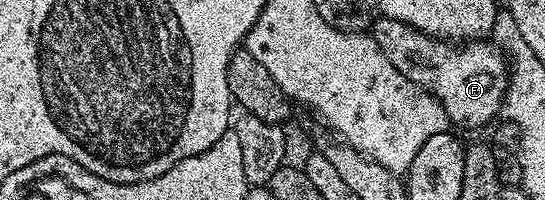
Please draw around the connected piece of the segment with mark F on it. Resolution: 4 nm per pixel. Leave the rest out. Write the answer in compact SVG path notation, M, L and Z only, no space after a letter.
M384 16L374 23L373 37L386 49L389 64L393 64L405 80L433 95L441 108L445 108L452 127L468 126L475 130L500 117L507 96L509 62L498 46L487 40L456 45L454 41L435 38L401 20Z

